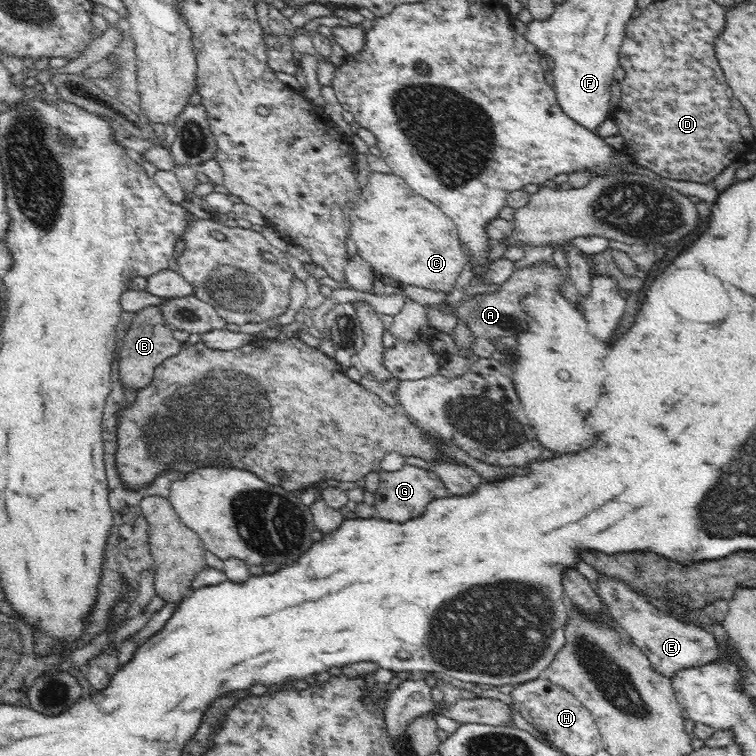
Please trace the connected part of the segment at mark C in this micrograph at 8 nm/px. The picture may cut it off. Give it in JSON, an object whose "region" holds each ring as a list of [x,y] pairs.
{"region":[[[371,171],[362,192],[358,192],[354,210],[350,212],[350,220],[350,242],[354,242],[358,255],[372,266],[377,276],[392,278],[410,286],[448,293],[464,270],[466,258],[457,236],[456,223],[394,173]]]}

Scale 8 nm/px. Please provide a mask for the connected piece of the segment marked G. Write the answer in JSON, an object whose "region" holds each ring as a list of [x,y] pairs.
{"region":[[[407,464],[399,471],[380,470],[378,473],[380,473],[381,482],[377,492],[374,493],[374,510],[380,518],[390,522],[406,522],[410,518],[422,516],[428,502],[432,502],[434,498],[444,498],[444,494],[449,492],[442,480],[436,476],[436,473],[413,465]]]}

